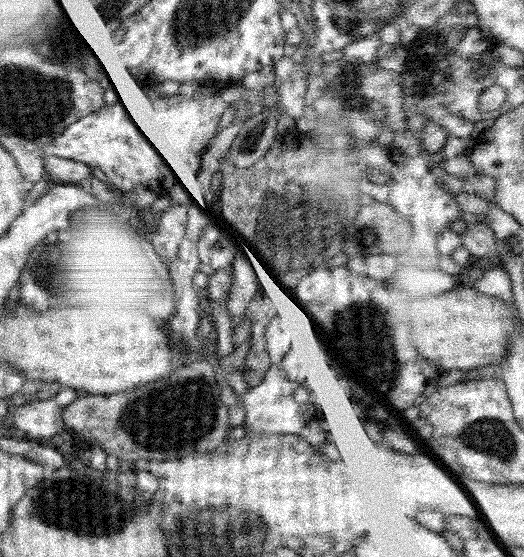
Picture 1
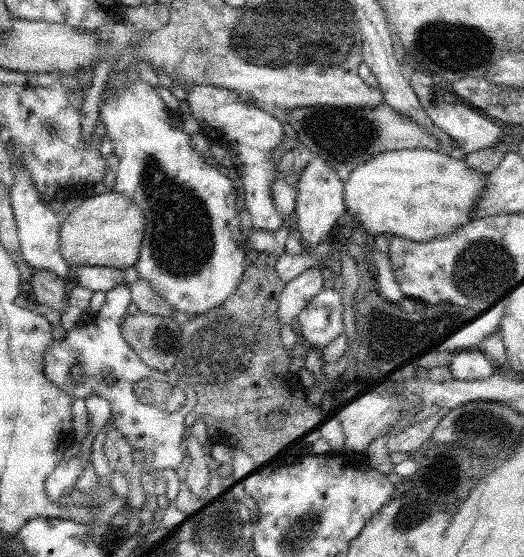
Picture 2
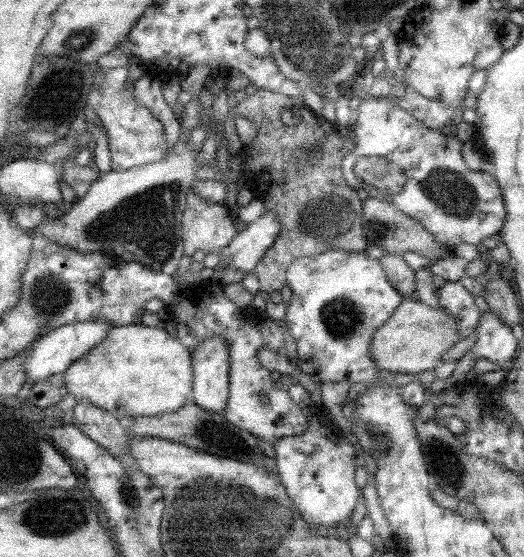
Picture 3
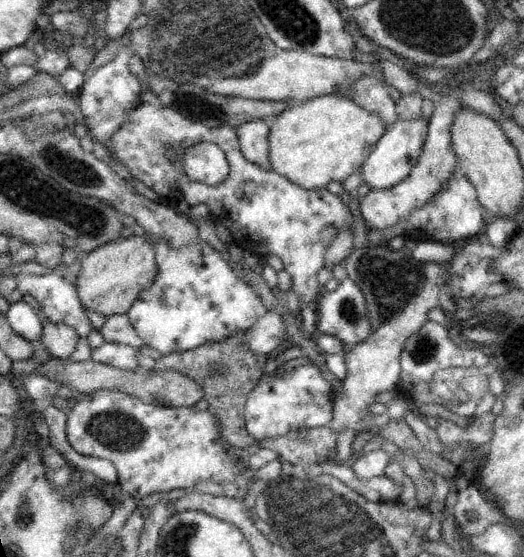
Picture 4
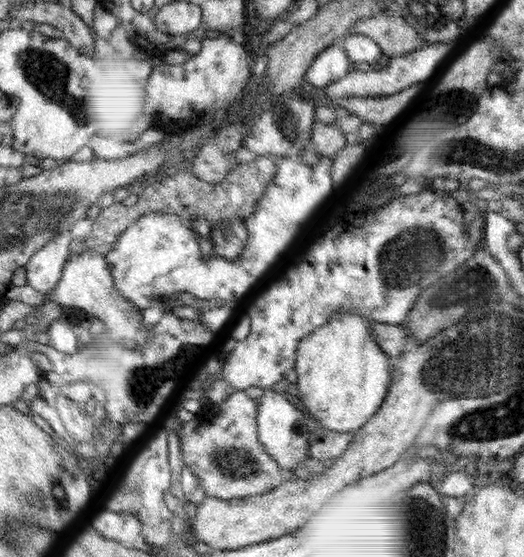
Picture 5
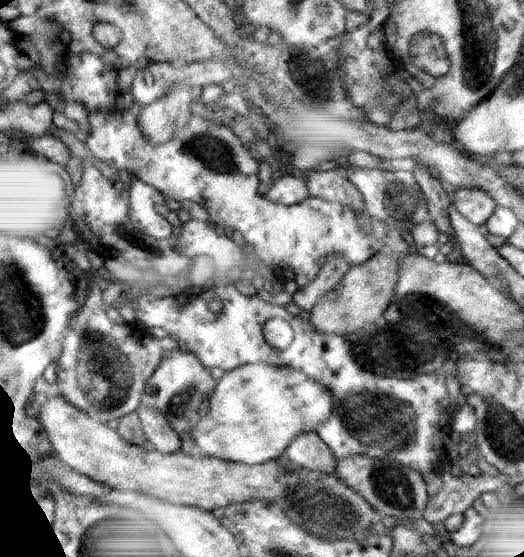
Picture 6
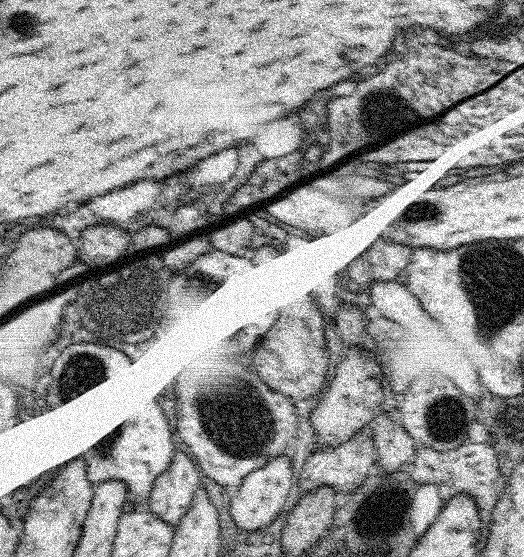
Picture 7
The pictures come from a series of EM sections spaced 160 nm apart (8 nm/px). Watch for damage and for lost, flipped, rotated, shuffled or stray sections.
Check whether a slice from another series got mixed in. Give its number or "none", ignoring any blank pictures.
7

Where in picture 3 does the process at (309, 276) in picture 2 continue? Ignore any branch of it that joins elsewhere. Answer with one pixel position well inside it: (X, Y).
(245, 252)

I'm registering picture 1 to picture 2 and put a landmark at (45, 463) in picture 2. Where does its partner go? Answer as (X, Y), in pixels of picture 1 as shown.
(518, 108)

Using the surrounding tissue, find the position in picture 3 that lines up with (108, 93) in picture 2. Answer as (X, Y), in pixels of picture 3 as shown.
(412, 464)

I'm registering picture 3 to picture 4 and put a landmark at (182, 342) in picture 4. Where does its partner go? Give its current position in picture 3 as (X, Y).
(361, 254)

